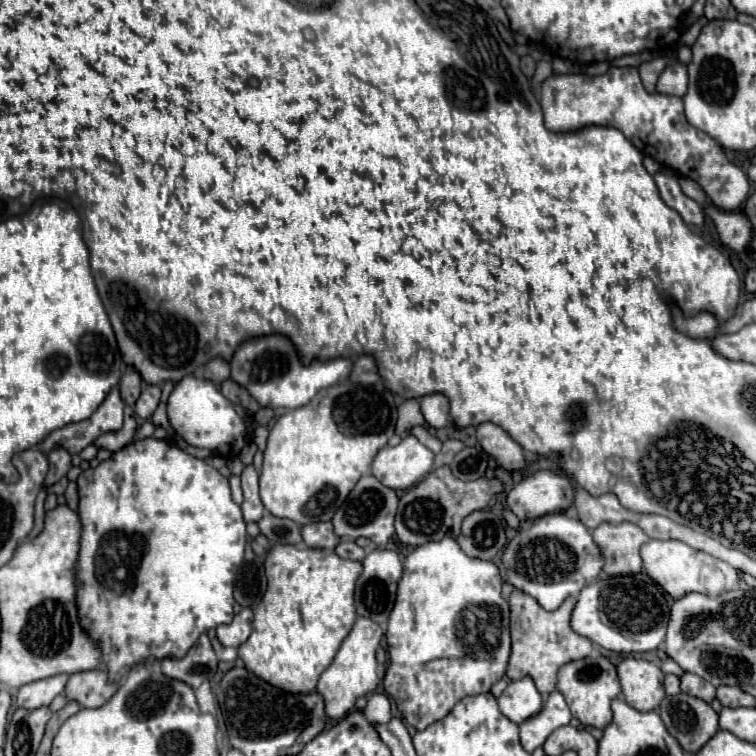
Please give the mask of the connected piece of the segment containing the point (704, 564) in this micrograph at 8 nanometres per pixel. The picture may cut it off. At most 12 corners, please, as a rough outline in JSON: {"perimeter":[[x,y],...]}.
{"perimeter":[[679,540],[641,546],[643,568],[671,598],[717,596],[737,570]]}

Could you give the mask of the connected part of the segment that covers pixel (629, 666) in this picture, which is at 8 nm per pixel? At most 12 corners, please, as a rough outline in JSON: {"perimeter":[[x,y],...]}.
{"perimeter":[[623,658],[617,666],[625,702],[655,710],[663,672],[649,660]]}

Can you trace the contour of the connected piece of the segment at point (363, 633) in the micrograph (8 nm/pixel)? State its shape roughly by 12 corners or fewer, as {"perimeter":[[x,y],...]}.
{"perimeter":[[359,616],[319,676],[325,714],[341,720],[379,684],[381,628]]}

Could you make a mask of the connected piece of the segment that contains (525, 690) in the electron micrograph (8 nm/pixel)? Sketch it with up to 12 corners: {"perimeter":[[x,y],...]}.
{"perimeter":[[529,676],[509,682],[497,702],[515,724],[543,706]]}

